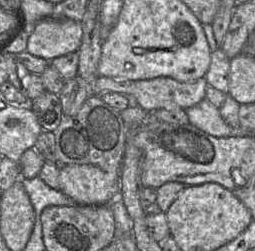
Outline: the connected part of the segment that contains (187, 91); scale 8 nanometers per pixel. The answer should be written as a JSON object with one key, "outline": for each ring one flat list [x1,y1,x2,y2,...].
{"outline":[[171,77,132,81,131,98,135,104,153,112,158,109,186,110,206,98,205,77,192,82,179,82]]}

